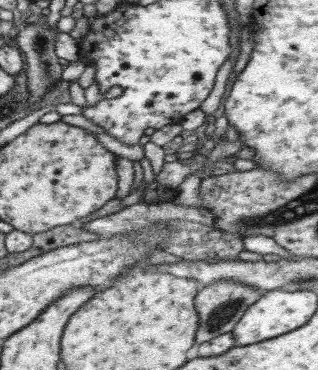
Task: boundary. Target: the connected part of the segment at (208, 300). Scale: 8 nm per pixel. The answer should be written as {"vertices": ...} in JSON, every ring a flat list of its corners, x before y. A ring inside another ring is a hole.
{"vertices":[[231,278,217,280,208,286,201,287,195,296,195,307,199,314,199,325,195,332,196,346,232,331,247,308,258,301,263,294,264,291,246,286,242,282,234,282]]}

